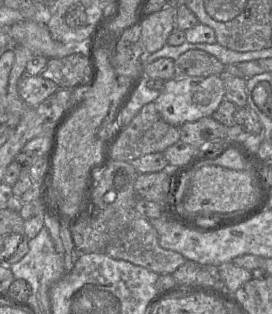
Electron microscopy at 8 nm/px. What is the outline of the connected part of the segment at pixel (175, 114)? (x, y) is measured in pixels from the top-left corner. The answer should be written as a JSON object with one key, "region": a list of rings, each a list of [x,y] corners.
{"region":[[[223,76],[174,77],[166,81],[163,90],[154,102],[162,118],[167,123],[179,127],[185,122],[195,122],[200,118],[211,116],[225,99],[225,94]]]}

